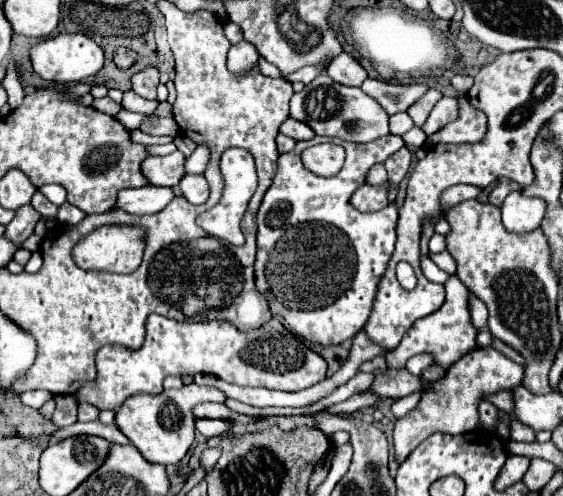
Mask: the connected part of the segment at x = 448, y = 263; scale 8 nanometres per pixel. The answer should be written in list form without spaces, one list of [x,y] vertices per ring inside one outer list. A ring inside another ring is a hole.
[[[444,251],[444,253],[432,253],[430,255],[430,259],[440,267],[440,269],[444,269],[444,271],[448,271],[448,273],[456,273],[456,261],[452,259],[452,255],[448,253],[448,251]]]

